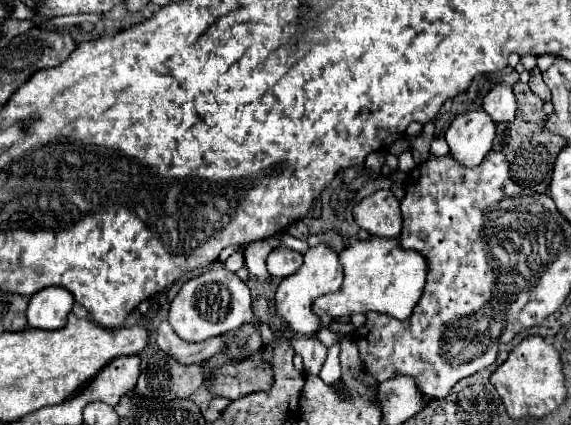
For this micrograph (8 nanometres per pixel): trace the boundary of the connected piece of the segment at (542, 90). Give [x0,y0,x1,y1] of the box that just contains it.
[528,66,550,102]

